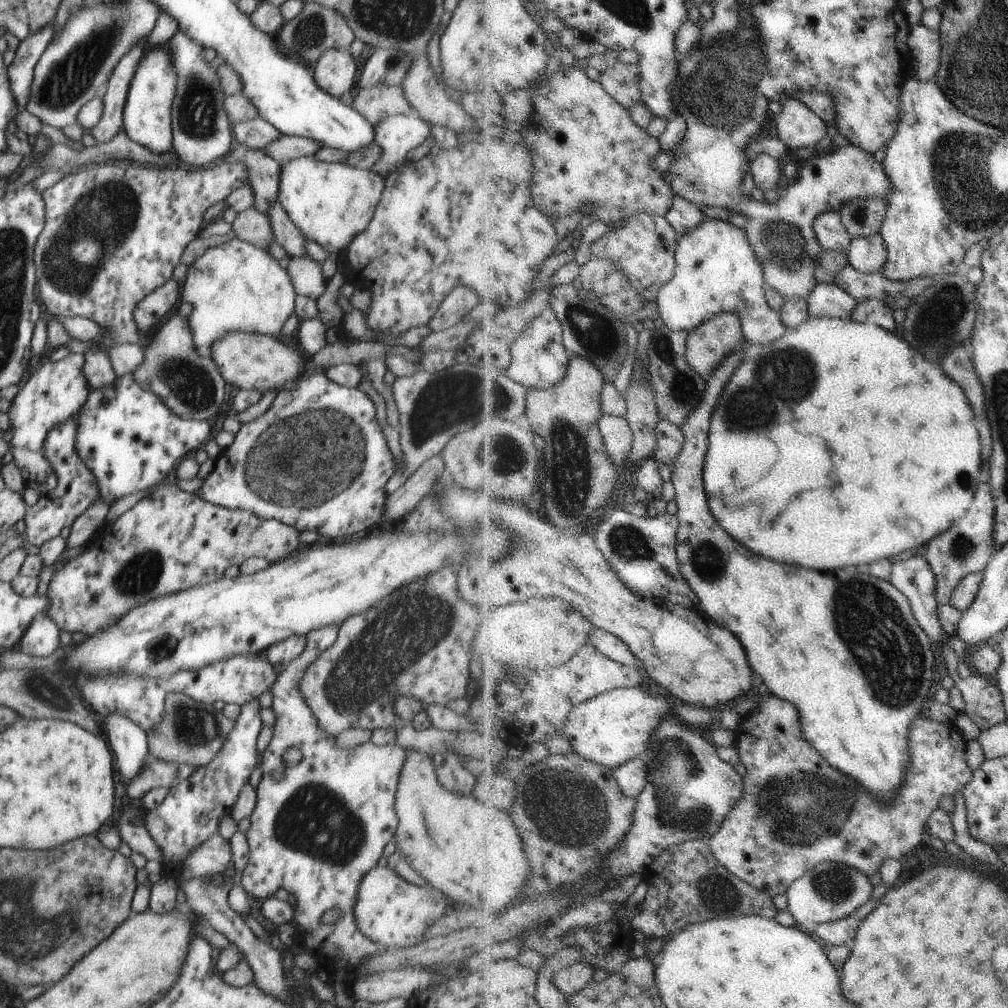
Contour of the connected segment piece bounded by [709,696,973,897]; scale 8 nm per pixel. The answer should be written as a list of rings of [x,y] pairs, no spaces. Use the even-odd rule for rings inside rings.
[[[762,696],[758,712],[742,719],[737,733],[741,762],[747,769],[746,792],[738,808],[728,816],[722,830],[710,840],[714,854],[734,874],[770,894],[787,895],[793,884],[822,862],[846,862],[868,876],[880,872],[886,860],[902,860],[910,856],[920,844],[927,830],[928,819],[945,796],[963,792],[970,782],[973,770],[966,760],[966,744],[962,732],[954,721],[937,722],[929,716],[918,716],[910,730],[912,766],[906,774],[906,782],[894,802],[878,802],[876,796],[864,792],[864,788],[850,776],[836,770],[802,734],[798,708],[778,696]]]

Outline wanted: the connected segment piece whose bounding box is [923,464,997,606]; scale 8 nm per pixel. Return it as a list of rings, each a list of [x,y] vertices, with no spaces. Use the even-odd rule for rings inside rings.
[[[986,464],[986,468],[982,470],[982,476],[980,476],[978,496],[974,496],[974,502],[968,508],[968,512],[964,514],[964,518],[954,522],[948,532],[930,540],[923,551],[926,562],[930,564],[930,568],[935,574],[934,598],[938,602],[938,606],[944,606],[950,602],[958,583],[965,576],[974,572],[983,572],[989,564],[990,557],[997,551],[996,546],[994,546],[994,538],[992,538],[996,505],[992,496],[990,477],[990,464]]]

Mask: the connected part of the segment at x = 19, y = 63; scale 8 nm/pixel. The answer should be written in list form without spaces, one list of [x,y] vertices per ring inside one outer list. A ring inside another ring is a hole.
[[[46,24],[38,32],[29,34],[20,42],[20,46],[15,51],[14,59],[8,67],[8,78],[10,79],[10,90],[14,94],[14,104],[18,104],[18,112],[26,111],[28,98],[30,98],[30,88],[34,80],[34,68],[38,60],[54,35],[54,24]]]

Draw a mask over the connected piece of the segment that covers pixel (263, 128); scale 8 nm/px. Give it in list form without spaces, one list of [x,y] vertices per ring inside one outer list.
[[[257,117],[256,119],[240,121],[231,126],[234,130],[234,138],[240,145],[249,149],[265,149],[272,142],[276,142],[280,136],[284,136],[280,130],[274,128],[269,122]]]

